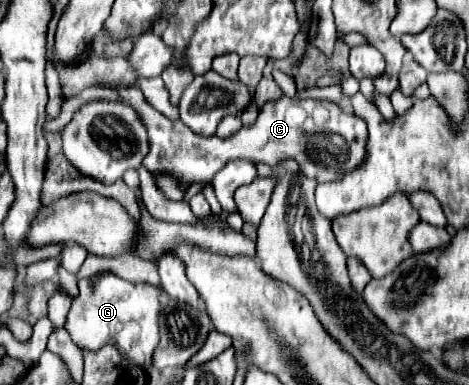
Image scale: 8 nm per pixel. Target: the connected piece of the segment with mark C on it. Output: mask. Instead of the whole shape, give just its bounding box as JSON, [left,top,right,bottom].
[119,87,367,185]

